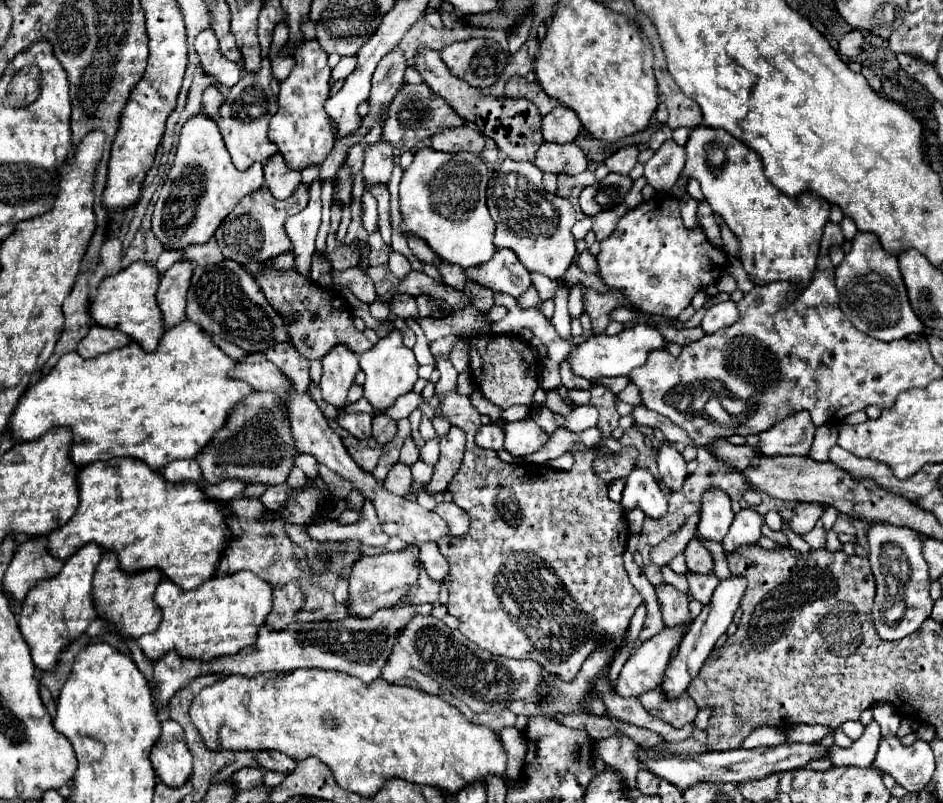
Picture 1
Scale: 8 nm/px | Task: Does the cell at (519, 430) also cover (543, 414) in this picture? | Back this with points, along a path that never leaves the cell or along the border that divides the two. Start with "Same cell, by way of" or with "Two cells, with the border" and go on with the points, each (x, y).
Two cells, with the border (530, 417), (534, 419), (534, 421), (536, 421), (536, 423), (540, 427), (543, 427), (544, 431), (547, 431), (549, 434), (551, 434)

